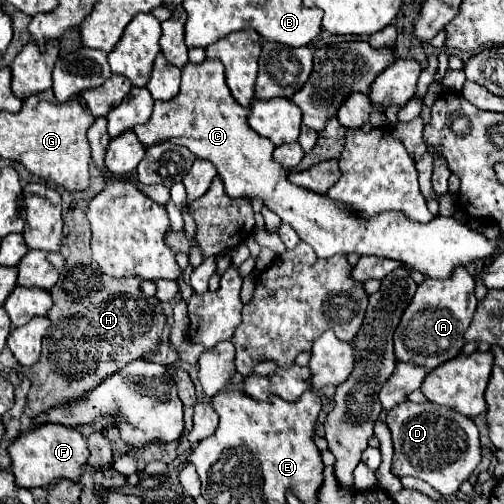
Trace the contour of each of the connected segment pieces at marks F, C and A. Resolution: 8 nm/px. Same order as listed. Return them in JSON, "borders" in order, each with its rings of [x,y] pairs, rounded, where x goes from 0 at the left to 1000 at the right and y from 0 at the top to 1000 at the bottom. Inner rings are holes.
{"borders":[[[[83,843],[75,851],[60,851],[48,863],[40,863],[20,887],[24,907],[24,938],[32,942],[36,966],[67,970],[67,966],[95,966],[99,958],[111,958],[119,950],[135,950],[155,958],[155,950],[167,938],[171,915],[179,907],[171,871],[159,855],[135,851],[123,843]]],[[[421,117],[421,121],[405,121],[397,129],[373,125],[361,137],[357,185],[337,200],[310,200],[298,240],[266,252],[266,264],[286,292],[298,292],[298,288],[310,288],[310,284],[321,284],[321,280],[369,288],[393,315],[413,315],[429,331],[433,347],[444,359],[452,391],[492,395],[492,323],[548,323],[544,308],[540,308],[548,288],[536,276],[516,272],[508,260],[500,260],[500,252],[492,248],[492,228],[496,228],[496,216],[472,208],[464,200],[464,192],[456,188],[456,177],[444,165],[440,125],[429,125],[429,117]]],[[[909,530],[893,554],[845,554],[829,565],[829,577],[802,617],[786,657],[782,657],[782,696],[786,712],[802,720],[821,720],[841,732],[861,732],[913,704],[921,685],[921,657],[929,653],[940,617],[940,550],[925,530]]]]}

